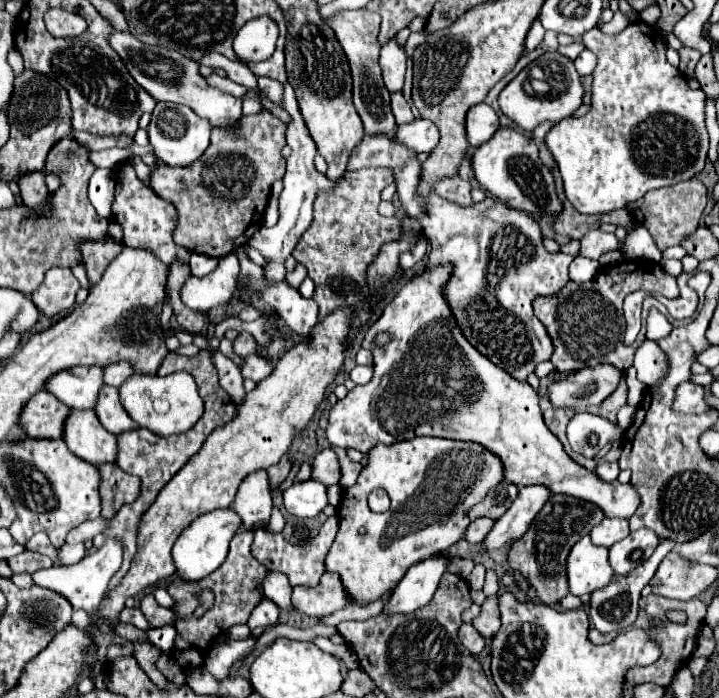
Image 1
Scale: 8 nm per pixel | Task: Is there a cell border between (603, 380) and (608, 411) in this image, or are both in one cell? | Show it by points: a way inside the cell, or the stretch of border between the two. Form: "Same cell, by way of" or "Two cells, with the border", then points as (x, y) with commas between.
Two cells, with the border (589, 410), (591, 407), (602, 404), (616, 390), (622, 378)

